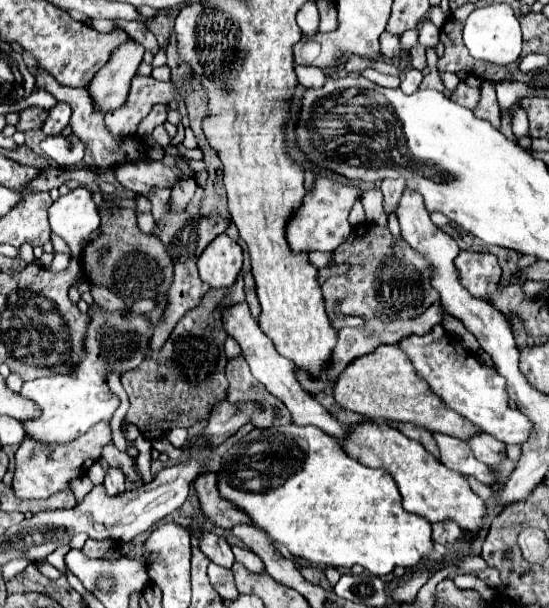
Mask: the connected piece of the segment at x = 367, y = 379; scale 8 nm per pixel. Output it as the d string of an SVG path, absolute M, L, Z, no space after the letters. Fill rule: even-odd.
M379 345L375 351L353 359L339 375L333 389L333 397L341 407L375 421L387 419L413 423L431 433L439 431L459 439L465 439L465 435L475 435L479 431L467 419L461 419L455 411L443 407L441 399L437 399L429 391L429 387L425 387L425 381L417 379L413 365L409 363L409 359L405 359L405 353L399 351L399 347L395 345Z

